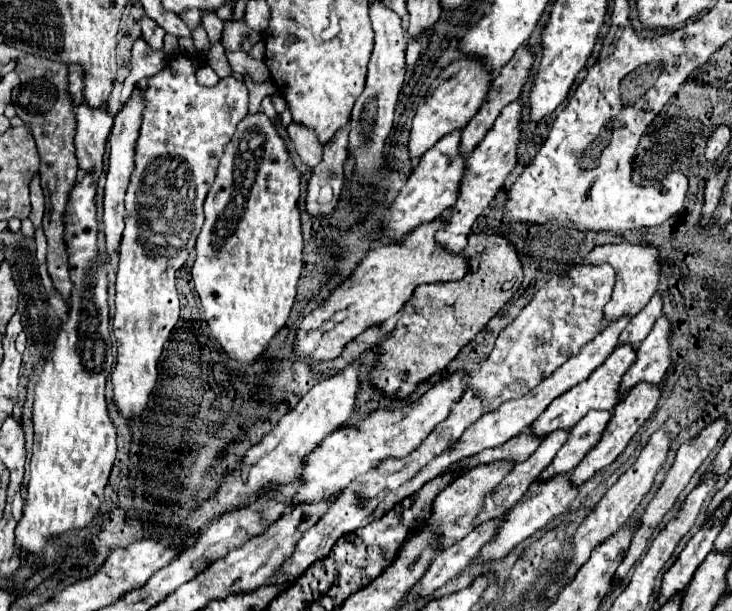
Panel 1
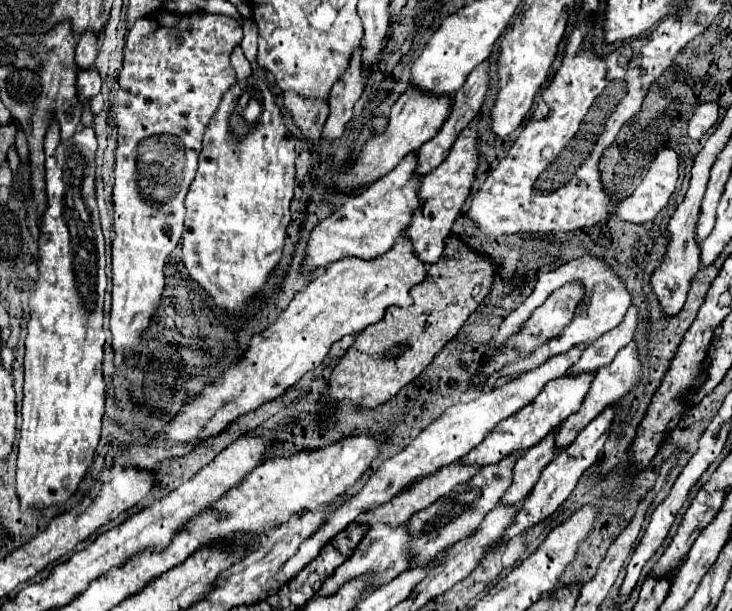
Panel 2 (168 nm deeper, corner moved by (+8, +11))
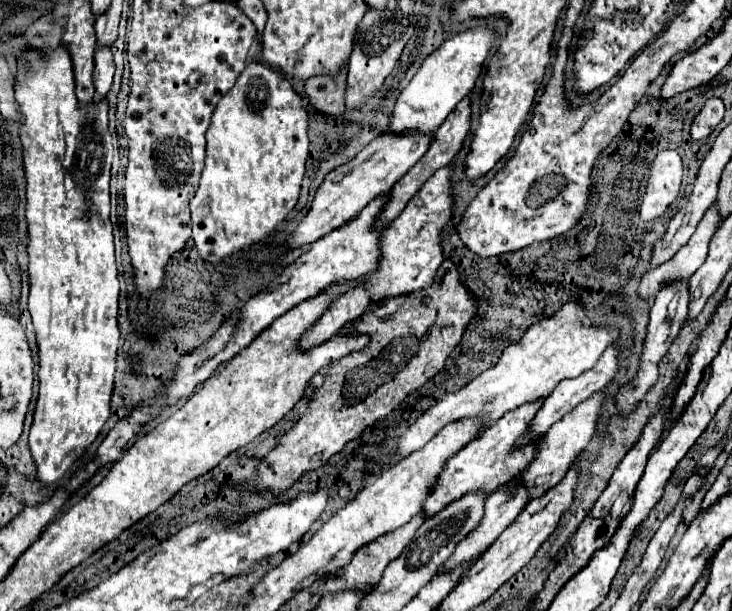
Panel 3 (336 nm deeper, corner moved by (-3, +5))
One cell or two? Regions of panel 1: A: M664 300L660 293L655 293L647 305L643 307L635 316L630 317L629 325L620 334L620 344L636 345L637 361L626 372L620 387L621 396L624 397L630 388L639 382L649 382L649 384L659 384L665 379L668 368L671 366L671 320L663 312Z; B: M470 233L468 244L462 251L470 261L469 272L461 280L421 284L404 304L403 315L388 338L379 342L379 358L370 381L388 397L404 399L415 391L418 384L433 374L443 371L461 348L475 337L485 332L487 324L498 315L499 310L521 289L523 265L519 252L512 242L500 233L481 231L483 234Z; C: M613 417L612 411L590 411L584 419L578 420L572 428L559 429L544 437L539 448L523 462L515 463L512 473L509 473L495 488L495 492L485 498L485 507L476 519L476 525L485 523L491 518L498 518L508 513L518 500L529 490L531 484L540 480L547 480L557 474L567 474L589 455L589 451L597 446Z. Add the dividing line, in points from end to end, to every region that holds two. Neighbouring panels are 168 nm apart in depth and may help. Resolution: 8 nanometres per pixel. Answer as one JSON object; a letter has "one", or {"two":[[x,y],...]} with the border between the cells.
{"A":{"two":[[663,315],[654,322],[646,336],[636,345]]},"B":"one","C":{"two":[[572,428],[568,438],[538,475],[539,478]]}}

